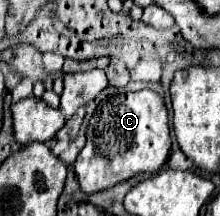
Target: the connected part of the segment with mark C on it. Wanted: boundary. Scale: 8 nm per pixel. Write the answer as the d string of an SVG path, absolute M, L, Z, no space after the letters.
M149 89L115 93L99 101L85 135L87 143L75 161L75 175L85 193L109 189L137 173L157 173L165 165L173 143L165 99Z

